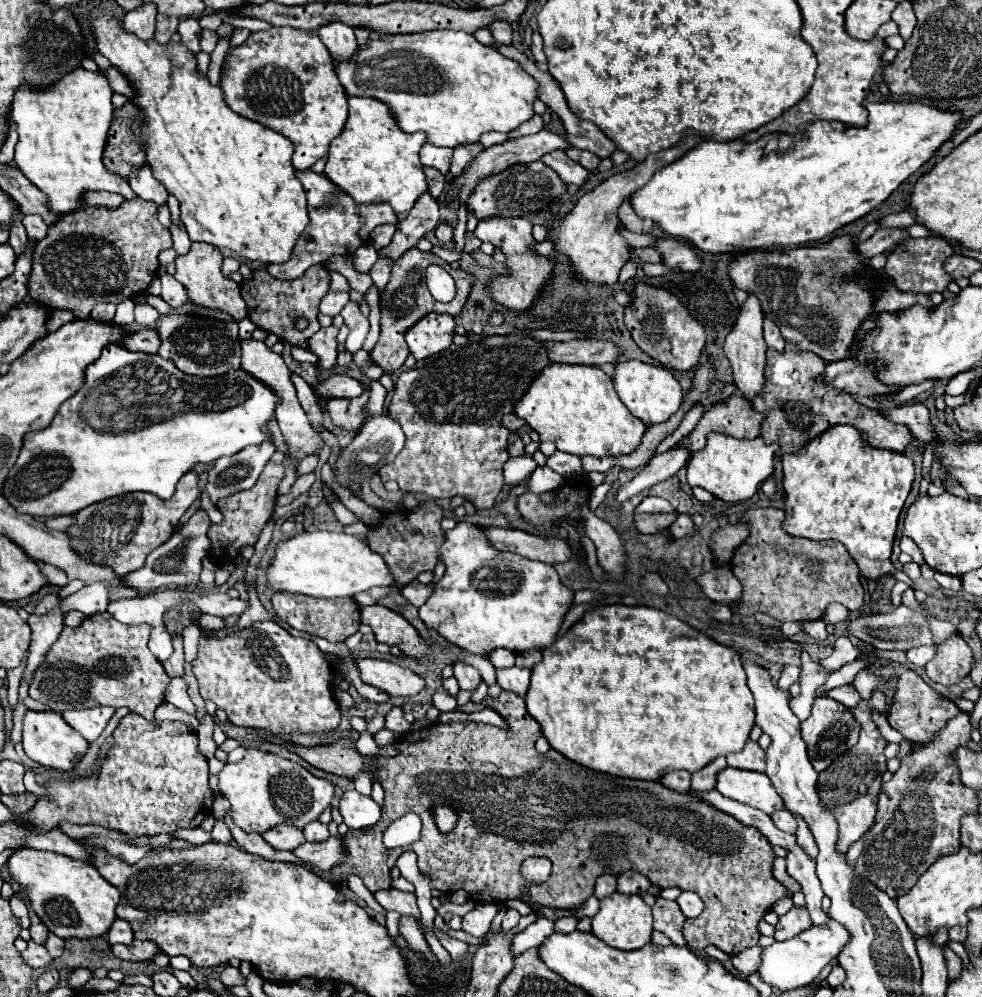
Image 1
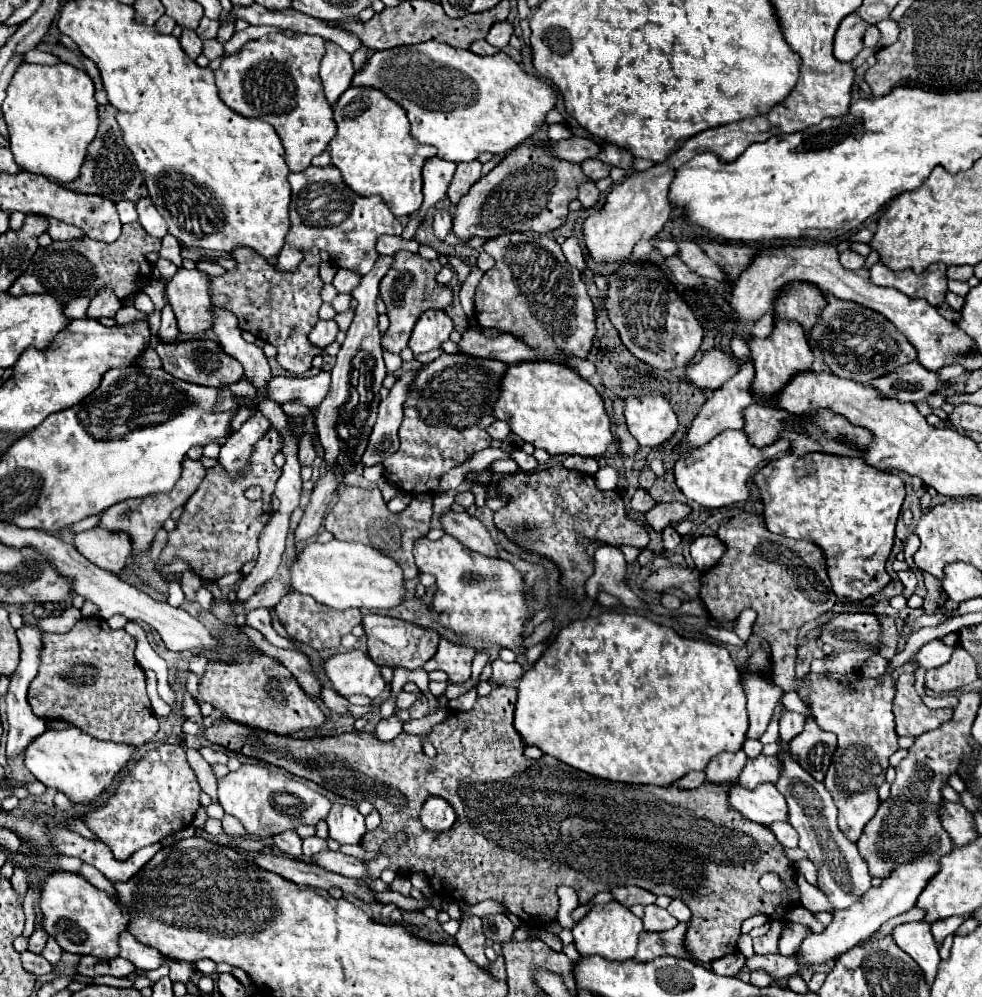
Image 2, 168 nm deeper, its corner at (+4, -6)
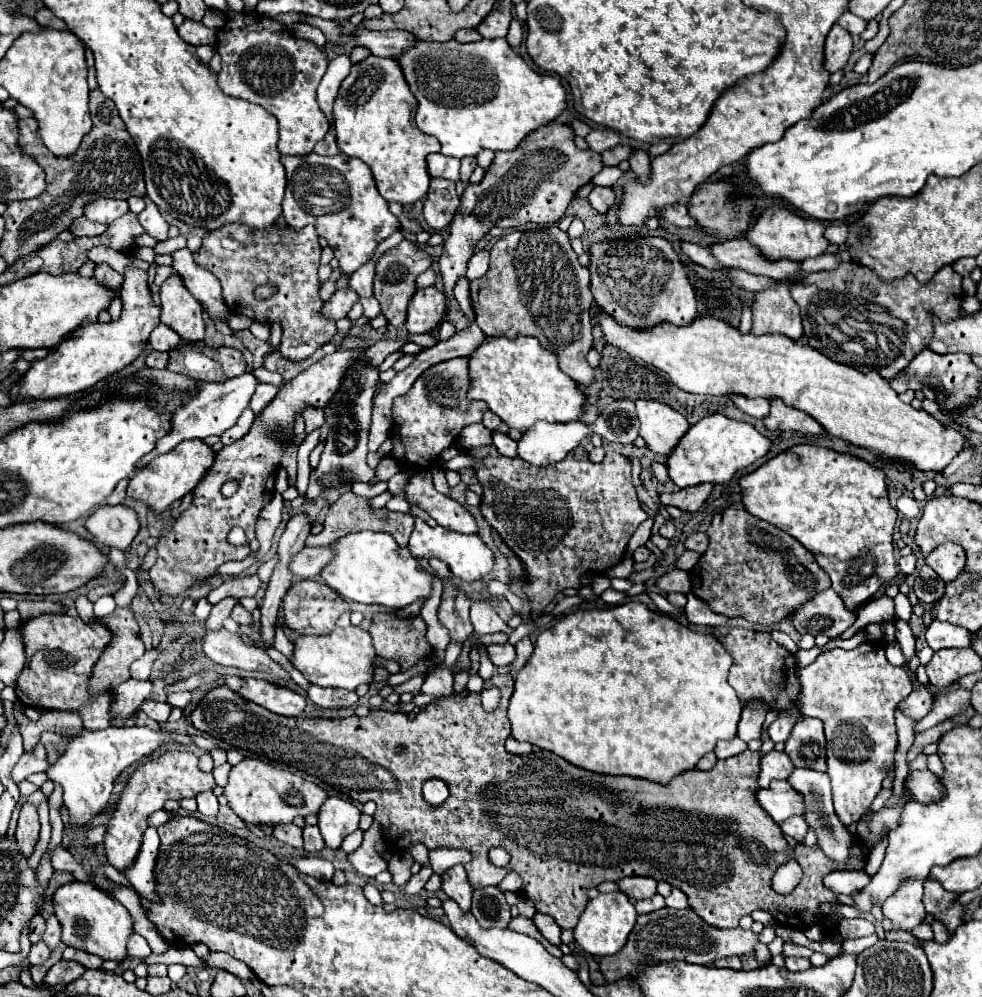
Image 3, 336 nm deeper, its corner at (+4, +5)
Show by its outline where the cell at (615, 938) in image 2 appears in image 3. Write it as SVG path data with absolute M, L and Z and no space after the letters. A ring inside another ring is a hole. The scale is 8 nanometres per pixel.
M621 891L601 893L599 897L595 897L587 903L587 911L579 917L579 923L573 929L575 943L585 953L591 953L591 955L597 955L597 957L615 955L617 951L621 951L621 947L625 947L627 937L629 937L629 933L635 925L635 919L637 919L637 911L629 903L629 897L625 893L621 893Z

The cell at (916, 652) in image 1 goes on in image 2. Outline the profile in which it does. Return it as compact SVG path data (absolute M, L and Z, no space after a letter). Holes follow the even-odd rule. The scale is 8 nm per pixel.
M931 640L931 642L927 642L927 644L917 652L915 662L917 662L919 666L923 666L923 668L937 668L937 666L949 662L951 654L953 654L953 648L951 648L951 646L943 644L941 640Z

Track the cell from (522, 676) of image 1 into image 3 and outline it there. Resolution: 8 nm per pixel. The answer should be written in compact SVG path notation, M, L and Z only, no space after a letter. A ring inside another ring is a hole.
M505 643L505 645L489 645L487 647L489 659L493 661L493 665L509 665L515 661L515 647Z

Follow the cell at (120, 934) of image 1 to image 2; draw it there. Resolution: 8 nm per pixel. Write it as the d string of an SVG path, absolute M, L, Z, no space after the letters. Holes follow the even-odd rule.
M125 930L119 936L119 946L121 946L121 956L133 962L137 970L155 970L163 962L163 956L159 954L159 950L141 944L129 930Z

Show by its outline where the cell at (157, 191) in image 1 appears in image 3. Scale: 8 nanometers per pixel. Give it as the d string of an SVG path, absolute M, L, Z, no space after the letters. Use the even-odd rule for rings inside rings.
M147 195L143 197L143 201L145 201L145 209L139 213L139 223L145 227L145 231L151 237L155 237L157 241L165 241L167 231L169 231L169 223L159 213L159 207L147 199Z

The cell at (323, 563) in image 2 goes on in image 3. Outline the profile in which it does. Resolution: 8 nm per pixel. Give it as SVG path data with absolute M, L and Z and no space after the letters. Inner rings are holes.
M351 533L345 535L331 545L333 559L319 573L325 585L335 589L349 601L359 603L379 603L387 607L401 609L413 603L417 597L429 597L433 575L419 567L419 561L407 551L407 547L399 547L395 539L387 533Z

